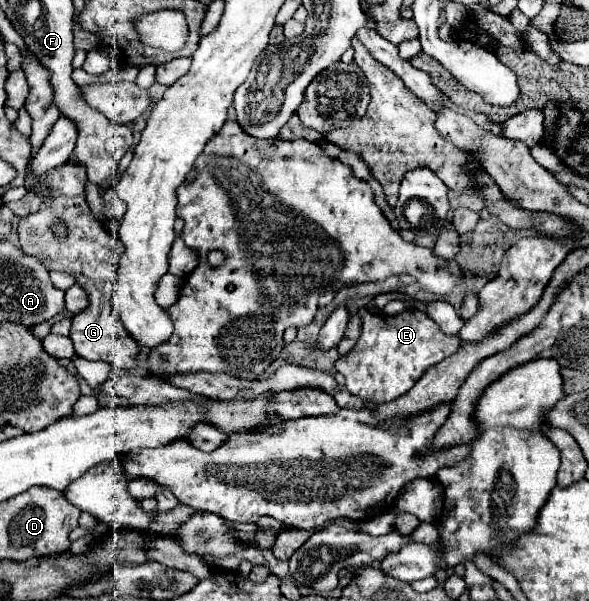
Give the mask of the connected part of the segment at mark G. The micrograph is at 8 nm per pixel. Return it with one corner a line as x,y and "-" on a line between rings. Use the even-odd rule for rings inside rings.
31,161
25,171
25,189
27,191
41,191
43,185
47,185
43,195
43,205
39,211
29,213
19,221
19,245
25,253
39,257
49,271
65,271
73,273
77,277
77,283
87,291
89,295
89,307
87,311
73,317
71,333
75,351
79,357
89,361
107,361
111,369
115,371
127,371
135,369
139,347
131,335
123,329
119,317
109,305
113,285
117,281
117,267
119,257
123,255
123,243
117,235
109,233
105,225
93,217
87,201
85,201
85,183
87,175
83,165
75,165
71,161
59,165
59,169
51,169
51,173
43,173
39,181
31,181
-
55,221
63,221
67,225
67,237
55,237
51,227

